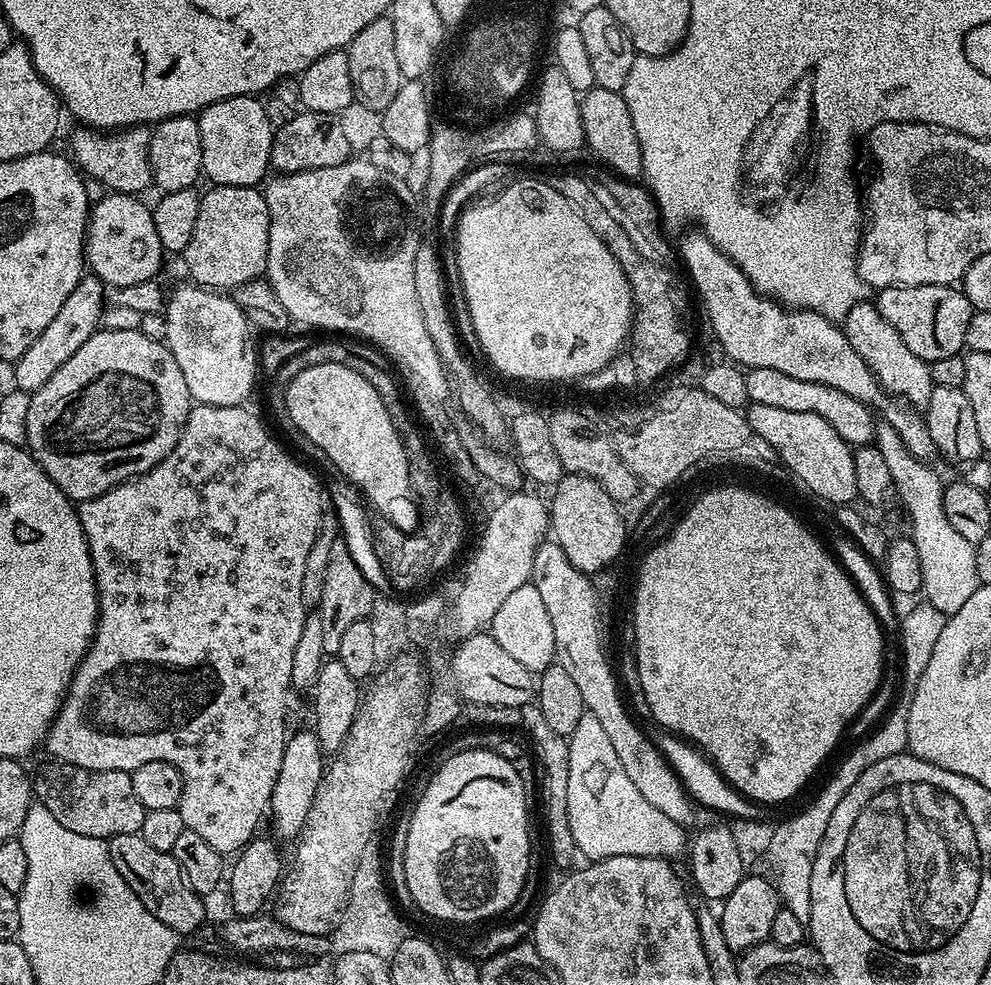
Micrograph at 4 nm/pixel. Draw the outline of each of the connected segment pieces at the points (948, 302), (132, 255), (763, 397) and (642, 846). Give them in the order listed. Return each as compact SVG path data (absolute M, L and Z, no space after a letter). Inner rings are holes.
M923 284L909 288L882 288L877 296L880 297L875 297L874 303L882 318L898 330L902 342L906 342L918 358L931 362L938 358L959 356L965 351L966 328L970 326L974 309L967 294L959 287Z
M114 192L111 194L104 194L104 197L100 201L93 203L91 205L90 211L88 213L88 231L86 233L86 239L84 242L84 254L86 257L87 267L90 269L91 275L96 276L104 283L105 286L111 286L113 289L125 288L126 286L134 286L138 282L146 282L147 280L155 280L161 274L160 263L166 259L166 253L162 242L158 242L158 230L154 230L154 218L152 217L152 209L146 203L143 204L143 199L137 198L135 195L129 194L127 192Z
M765 368L747 369L744 381L752 404L798 410L798 414L818 414L818 418L826 418L826 422L830 422L830 426L838 430L846 443L853 446L868 446L873 443L877 425L877 421L872 420L873 409L858 398L850 398L850 394L842 394L842 390L834 390L834 386L826 386L822 382L802 382L802 378L790 378L790 374L782 374L782 370Z
M585 714L582 722L578 722L578 730L567 737L570 750L570 790L566 798L566 810L570 818L570 834L574 834L577 853L585 861L605 860L615 856L659 856L661 858L673 858L680 851L685 851L689 843L689 833L662 810L650 806L634 782L630 782L626 770L622 770L622 762L618 762L618 754L614 754L614 746L610 746L610 738L606 738L606 730L602 730L602 722L591 714Z

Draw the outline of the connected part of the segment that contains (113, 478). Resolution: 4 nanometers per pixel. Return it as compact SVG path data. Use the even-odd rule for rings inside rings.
M139 328L97 330L89 340L82 342L82 350L78 350L78 354L74 354L74 358L70 358L70 362L62 362L62 366L58 366L58 370L54 370L54 374L48 379L46 386L31 393L31 398L30 414L26 414L26 438L28 439L26 447L32 453L32 457L40 463L42 470L46 470L46 474L52 479L54 486L58 486L58 490L62 490L62 494L66 494L68 499L73 502L98 498L102 494L106 494L106 490L119 484L125 484L127 480L146 474L154 466L158 466L158 462L162 462L166 458L166 454L170 454L170 450L174 450L194 407L192 395L186 386L186 378L182 378L182 370L178 367L178 362L174 362L174 354L169 350L167 343L154 338L146 338L146 334L142 334Z

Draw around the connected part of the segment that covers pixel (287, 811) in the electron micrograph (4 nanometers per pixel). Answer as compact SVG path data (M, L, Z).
M315 731L298 732L294 736L289 735L284 745L284 757L282 758L282 770L278 770L278 782L274 782L274 794L270 805L270 820L272 816L272 828L284 840L295 841L300 835L306 822L306 814L310 814L310 806L314 802L314 794L320 785L320 779L324 777L326 767L325 753L320 751L320 743Z

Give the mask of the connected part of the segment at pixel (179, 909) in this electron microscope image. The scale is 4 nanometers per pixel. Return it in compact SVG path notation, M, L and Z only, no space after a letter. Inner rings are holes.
M118 834L110 837L107 842L110 858L114 866L118 866L118 874L126 878L126 886L138 894L142 906L146 906L146 910L150 910L158 922L170 926L170 930L181 937L188 936L203 926L205 897L192 889L182 866L178 866L172 853L154 850L154 846L149 846L139 834Z

